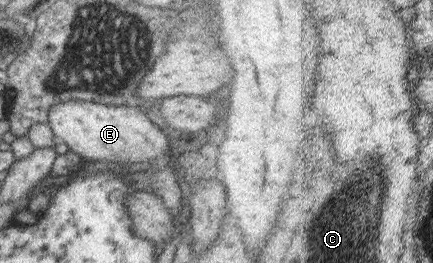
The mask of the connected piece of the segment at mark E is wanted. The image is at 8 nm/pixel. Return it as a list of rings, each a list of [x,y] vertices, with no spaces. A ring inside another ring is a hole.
[[[64,101],[49,108],[47,124],[53,133],[68,145],[69,150],[79,154],[85,161],[104,161],[112,165],[129,165],[150,162],[147,171],[142,171],[140,186],[160,197],[169,211],[176,217],[181,211],[182,189],[176,180],[174,156],[168,155],[169,138],[142,112],[140,106],[107,105],[92,101]]]

